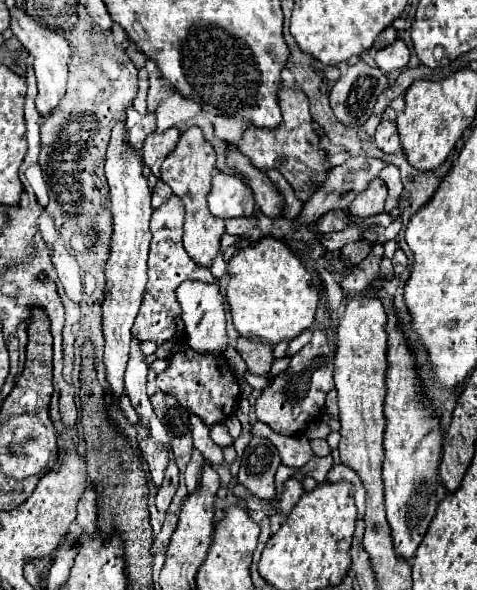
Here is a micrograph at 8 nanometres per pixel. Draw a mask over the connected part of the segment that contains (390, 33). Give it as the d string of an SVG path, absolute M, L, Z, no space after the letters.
M389 26L389 28L385 28L379 36L377 36L377 40L375 40L375 44L373 44L373 52L377 52L377 50L381 50L381 48L385 48L385 46L389 46L393 40L397 38L397 30L393 28L393 26Z

